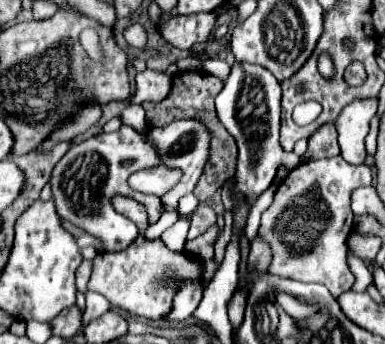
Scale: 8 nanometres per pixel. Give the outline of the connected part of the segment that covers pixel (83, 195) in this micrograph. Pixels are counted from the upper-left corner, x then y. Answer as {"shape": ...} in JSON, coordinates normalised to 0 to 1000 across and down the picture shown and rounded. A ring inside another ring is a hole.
{"shape":[[[330,363],[299,387],[252,387],[210,416],[184,422],[184,433],[158,456],[132,503],[132,561],[153,631],[242,683],[257,701],[268,735],[304,735],[330,724],[345,695],[361,689],[361,666],[288,602],[288,578],[299,567],[356,578],[382,602],[387,654],[408,648],[418,625],[418,578],[403,567],[340,555],[330,538],[330,515],[361,491],[377,491],[382,480],[413,480],[413,451],[403,445],[382,387],[356,387]],[[325,468],[335,468],[335,480],[325,480]]]}

